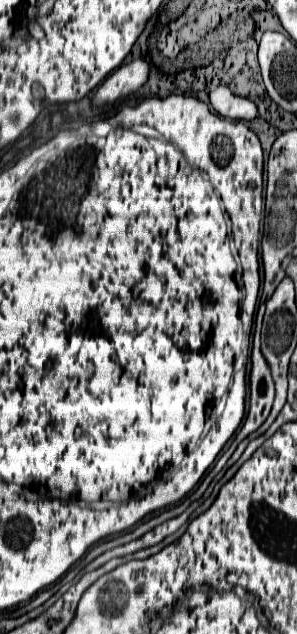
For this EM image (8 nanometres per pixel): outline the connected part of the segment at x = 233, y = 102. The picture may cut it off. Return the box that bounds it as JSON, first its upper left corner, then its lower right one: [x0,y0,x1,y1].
[210,86,256,120]

